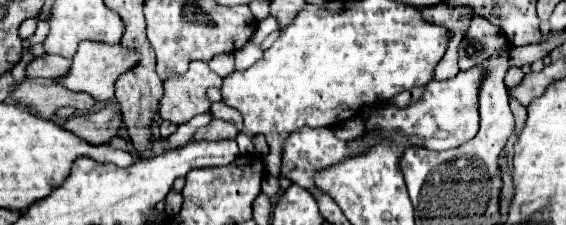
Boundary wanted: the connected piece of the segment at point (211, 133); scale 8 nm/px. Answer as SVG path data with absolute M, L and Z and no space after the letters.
M211 120L209 126L199 128L191 140L235 140L237 128L225 120Z

